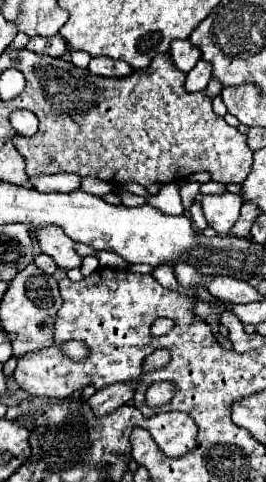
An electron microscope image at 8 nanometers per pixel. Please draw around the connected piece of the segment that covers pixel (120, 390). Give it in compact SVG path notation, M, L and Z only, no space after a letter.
M116 383L114 387L104 387L100 391L96 391L90 399L88 405L92 407L92 413L96 417L104 417L110 415L110 411L116 411L118 407L130 403L134 393L134 383Z

